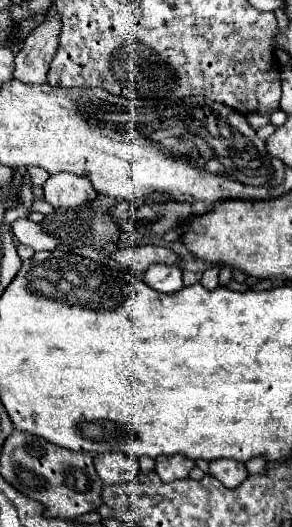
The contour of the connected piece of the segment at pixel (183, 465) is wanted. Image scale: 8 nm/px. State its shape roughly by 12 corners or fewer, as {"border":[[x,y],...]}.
{"border":[[160,455],[156,473],[164,483],[188,479],[196,463],[184,455]]}

